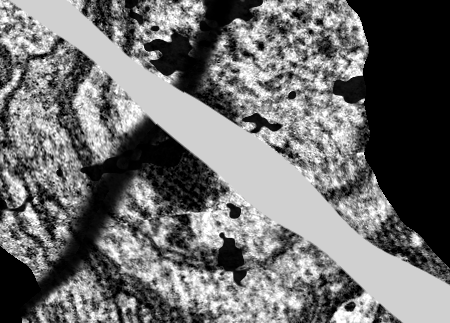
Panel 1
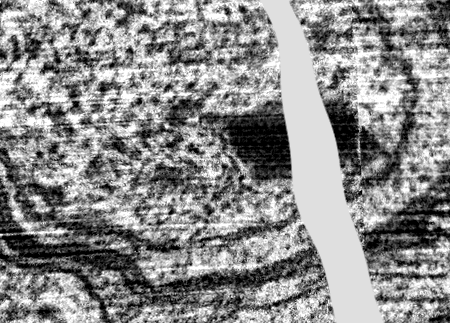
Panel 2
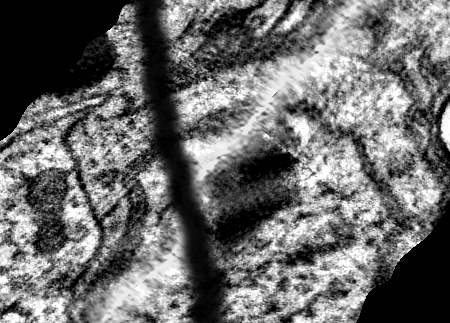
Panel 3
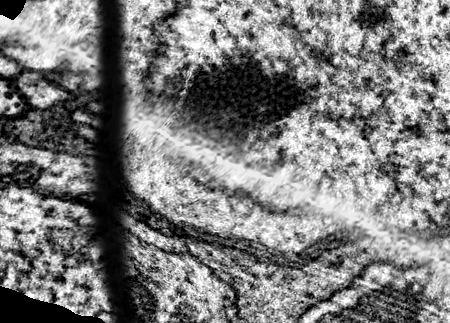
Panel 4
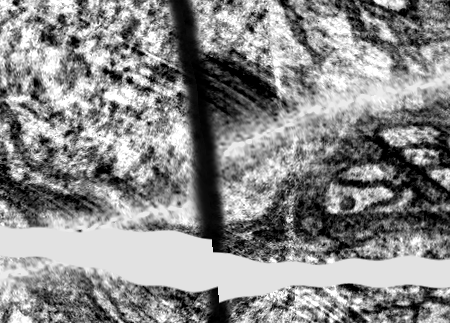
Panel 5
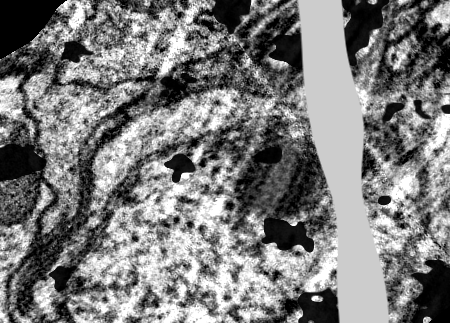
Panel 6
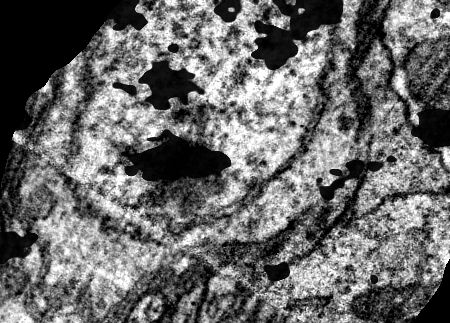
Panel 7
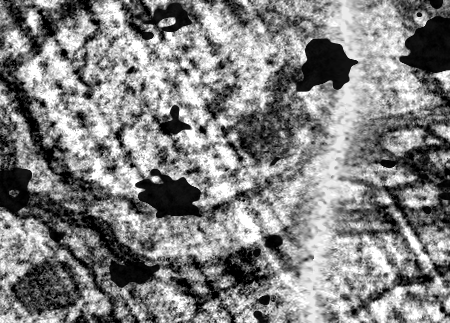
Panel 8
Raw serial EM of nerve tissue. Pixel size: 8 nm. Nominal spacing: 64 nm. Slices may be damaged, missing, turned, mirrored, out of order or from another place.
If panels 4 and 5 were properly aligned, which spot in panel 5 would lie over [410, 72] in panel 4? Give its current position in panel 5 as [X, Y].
[124, 15]

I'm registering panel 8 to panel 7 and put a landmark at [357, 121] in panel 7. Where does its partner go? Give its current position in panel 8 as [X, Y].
[139, 254]

